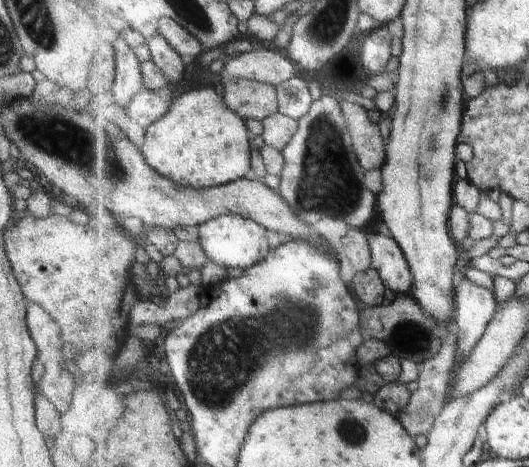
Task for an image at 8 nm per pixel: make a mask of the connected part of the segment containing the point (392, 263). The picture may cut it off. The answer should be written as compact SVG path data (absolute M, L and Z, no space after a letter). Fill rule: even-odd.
M379 231L370 237L374 267L380 272L385 286L396 295L410 294L414 288L414 273L400 244Z

